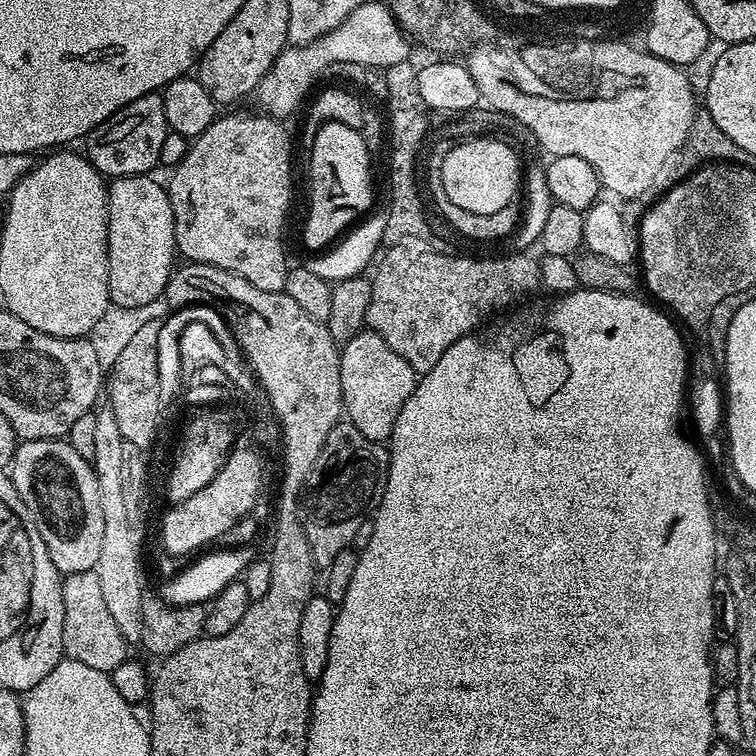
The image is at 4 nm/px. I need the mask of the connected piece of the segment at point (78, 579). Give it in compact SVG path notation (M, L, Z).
M96 571L90 572L70 572L61 579L62 586L62 646L64 647L64 656L74 662L83 662L93 670L102 670L111 674L124 660L129 659L130 645L125 640L122 630L118 630L118 625L114 623L114 617L110 615L109 608L106 607L102 595L102 582L98 582Z

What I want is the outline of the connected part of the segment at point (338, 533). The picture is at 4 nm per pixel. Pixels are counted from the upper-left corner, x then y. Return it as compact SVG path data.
M347 422L334 425L330 434L326 434L322 454L318 454L314 466L307 469L304 493L299 493L298 496L300 525L306 534L306 542L310 542L310 554L317 569L324 570L330 567L343 554L344 547L361 535L359 526L370 519L382 502L382 494L388 481L389 455L389 449L381 441L366 438L366 434L362 434L354 425Z

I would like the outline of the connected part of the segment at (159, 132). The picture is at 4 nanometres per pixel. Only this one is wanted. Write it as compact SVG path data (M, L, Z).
M151 92L130 102L125 108L115 112L109 120L88 133L86 155L105 178L143 176L151 173L153 171L151 168L160 164L162 142L169 130L163 95L160 92Z

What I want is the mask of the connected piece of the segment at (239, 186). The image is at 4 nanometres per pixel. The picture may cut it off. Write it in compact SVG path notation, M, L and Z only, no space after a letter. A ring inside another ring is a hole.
M259 111L240 112L237 116L224 116L212 121L211 126L200 136L195 137L188 145L188 153L182 158L182 162L171 169L169 180L166 180L170 206L174 214L174 234L176 235L177 253L185 261L194 264L209 264L218 266L222 270L230 270L246 282L258 286L258 290L270 290L271 292L284 291L284 283L288 277L290 261L284 257L284 240L280 235L284 232L284 219L288 216L288 207L292 204L292 140L288 132L283 128L281 121L275 116L261 114Z

